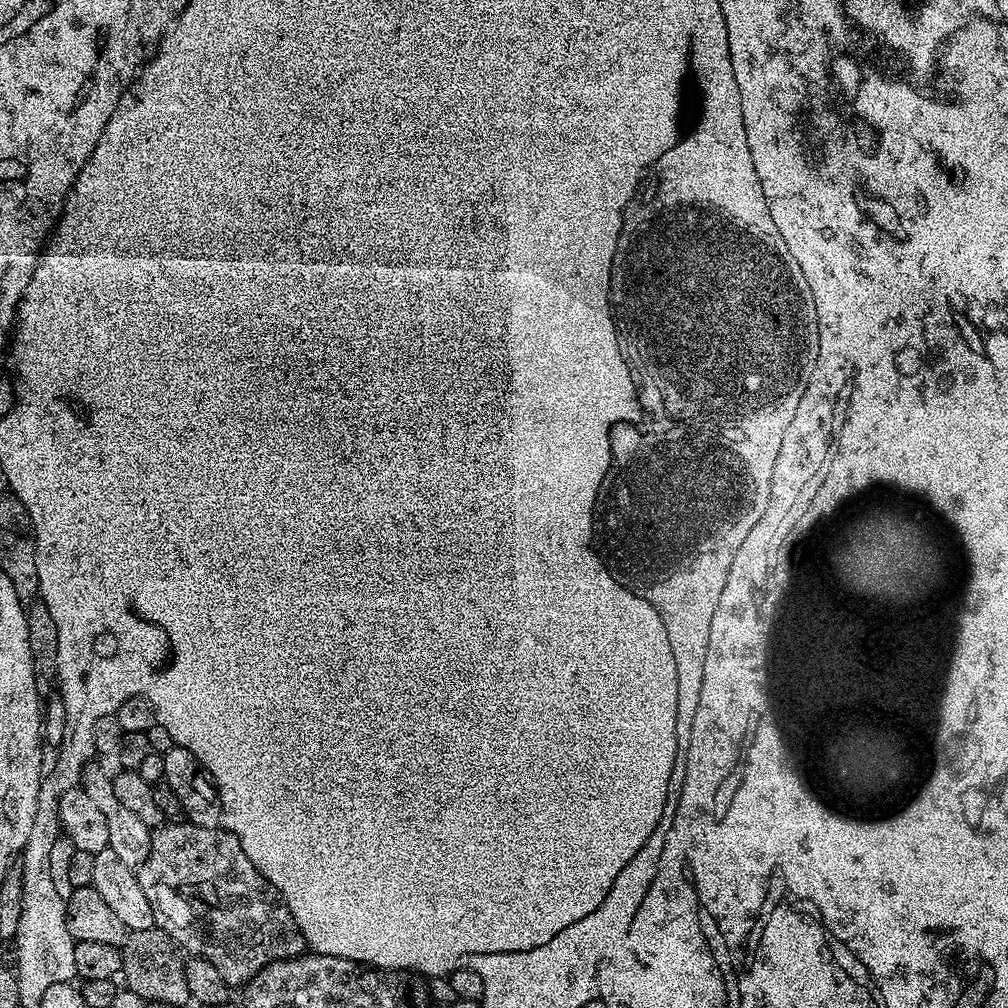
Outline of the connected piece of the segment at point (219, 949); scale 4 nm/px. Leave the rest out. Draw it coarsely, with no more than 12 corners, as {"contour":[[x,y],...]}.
{"contour":[[153,831],[156,927],[229,986],[305,955],[235,834]]}

